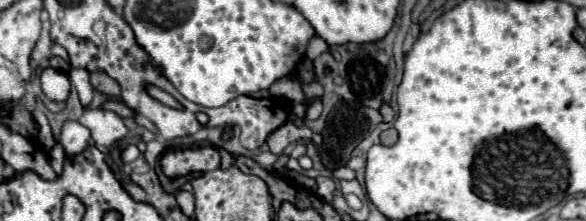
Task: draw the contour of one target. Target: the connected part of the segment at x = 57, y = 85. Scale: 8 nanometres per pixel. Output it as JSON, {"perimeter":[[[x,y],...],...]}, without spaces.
{"perimeter":[[[46,67],[42,71],[42,91],[52,99],[52,101],[66,101],[70,95],[70,79],[66,73],[56,71],[52,67]]]}

